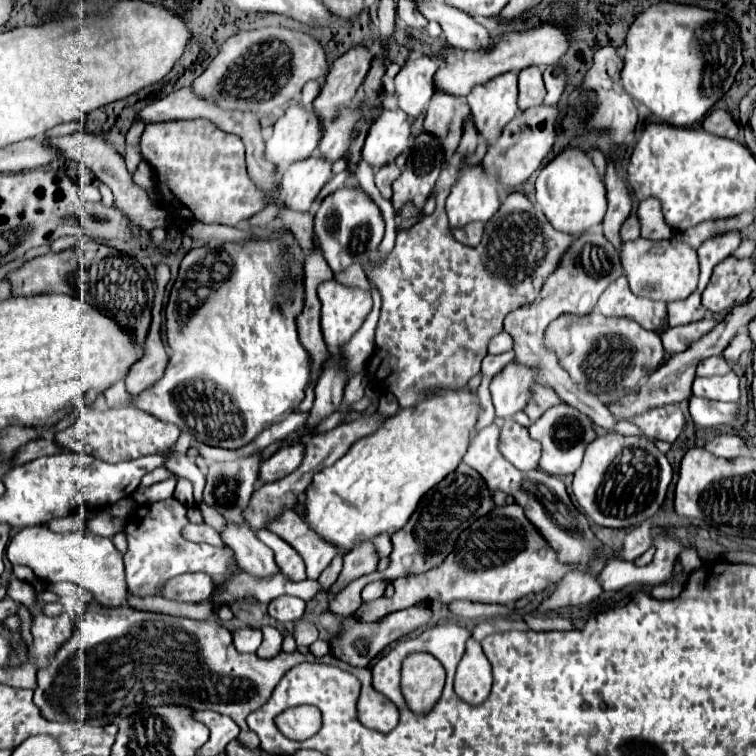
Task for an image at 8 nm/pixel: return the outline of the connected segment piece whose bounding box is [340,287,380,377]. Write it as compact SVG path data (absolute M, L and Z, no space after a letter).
M376 287L372 289L372 297L374 297L374 307L366 317L366 321L362 323L360 331L356 331L356 335L344 347L340 347L340 351L344 351L344 357L348 359L350 377L356 375L356 371L360 371L366 359L374 353L374 329L380 317L380 293Z

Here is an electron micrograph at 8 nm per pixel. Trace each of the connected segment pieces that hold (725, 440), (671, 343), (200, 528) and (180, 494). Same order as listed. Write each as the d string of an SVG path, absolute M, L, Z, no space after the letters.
M718 435L706 443L706 449L724 459L734 459L740 455L740 447L744 445L744 439L740 435Z
M704 317L702 321L696 321L696 323L684 325L684 327L670 327L668 331L664 331L660 335L662 343L664 343L664 349L670 355L682 353L688 345L692 345L694 341L698 341L700 337L704 337L706 333L710 333L716 327L716 323L718 321L714 317Z
M188 523L188 527L184 527L184 537L188 541L204 541L204 543L210 543L214 547L224 547L222 537L210 525L206 525L206 523L202 523L202 525Z
M178 479L178 485L176 485L176 491L174 491L174 497L180 499L186 507L192 507L194 501L192 501L192 483L188 479Z

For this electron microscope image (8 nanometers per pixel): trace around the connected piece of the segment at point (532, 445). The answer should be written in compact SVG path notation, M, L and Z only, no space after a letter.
M506 421L500 433L500 453L520 471L538 469L540 443L528 435L528 429L516 421Z

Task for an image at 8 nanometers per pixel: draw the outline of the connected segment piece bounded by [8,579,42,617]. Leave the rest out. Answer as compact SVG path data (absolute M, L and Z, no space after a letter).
M12 579L12 581L8 583L8 597L12 597L12 599L16 599L16 601L24 603L24 605L26 605L26 609L28 609L34 617L42 615L42 611L38 611L38 609L36 609L36 593L34 593L34 587L32 587L32 585L28 585L26 581Z

